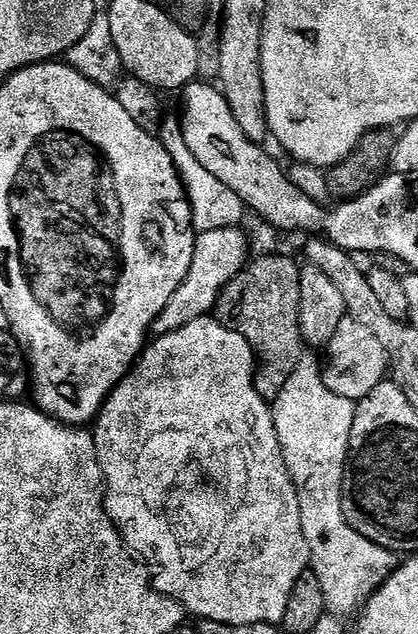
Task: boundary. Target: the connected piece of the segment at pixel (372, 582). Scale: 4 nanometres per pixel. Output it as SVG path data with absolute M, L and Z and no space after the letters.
M301 358L294 373L290 373L290 381L286 381L286 389L271 404L272 420L282 457L298 493L302 533L306 533L306 545L310 549L310 569L322 581L328 611L337 617L355 616L395 573L402 559L397 552L382 549L362 537L346 521L342 509L344 473L356 403L330 393L321 364L308 358Z

